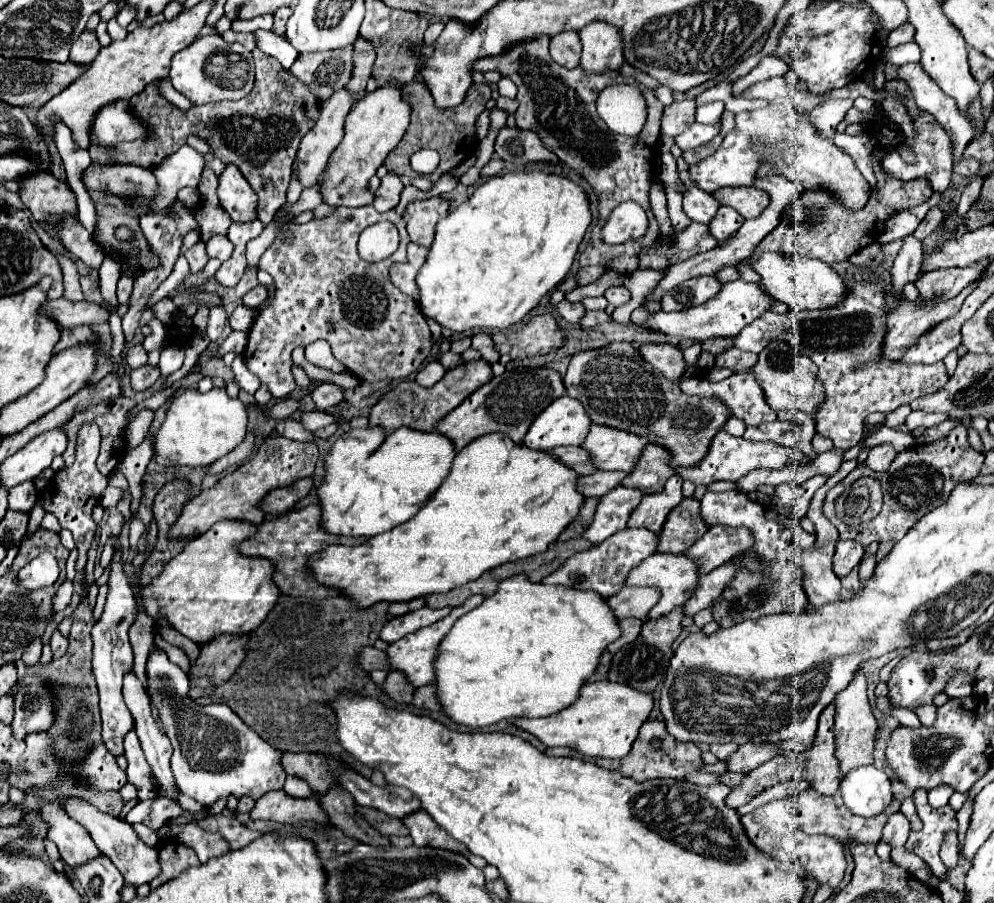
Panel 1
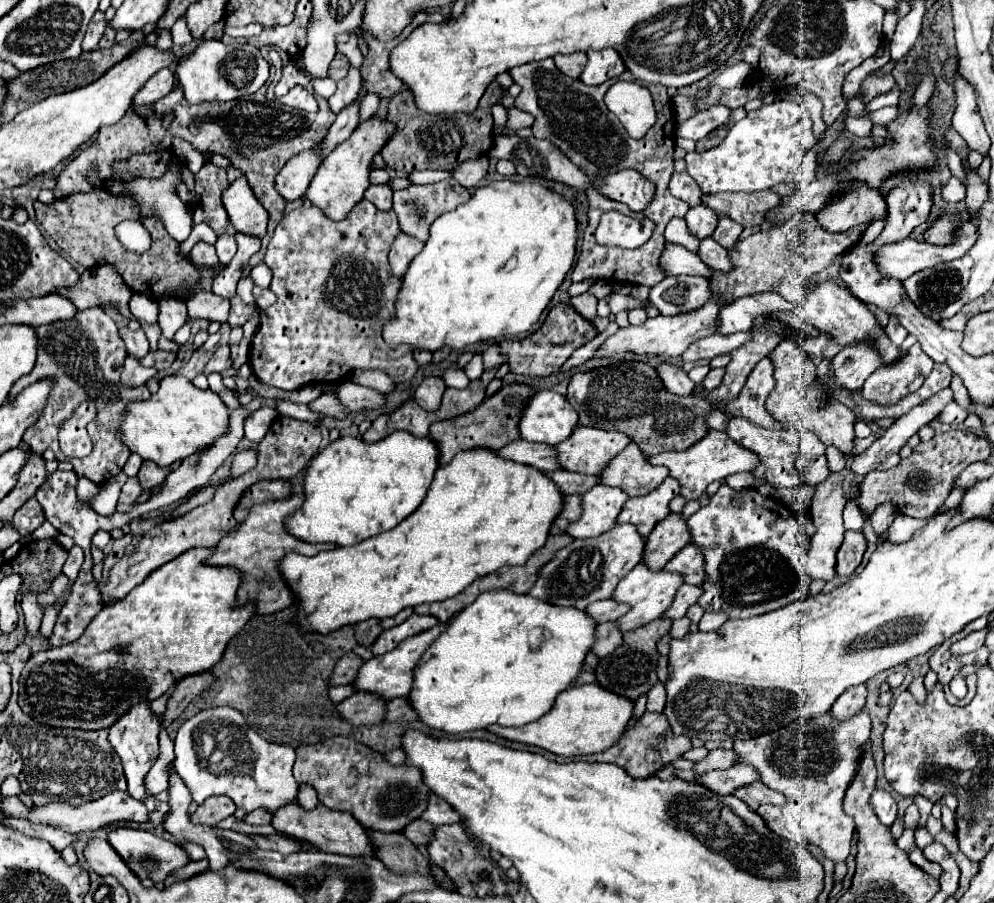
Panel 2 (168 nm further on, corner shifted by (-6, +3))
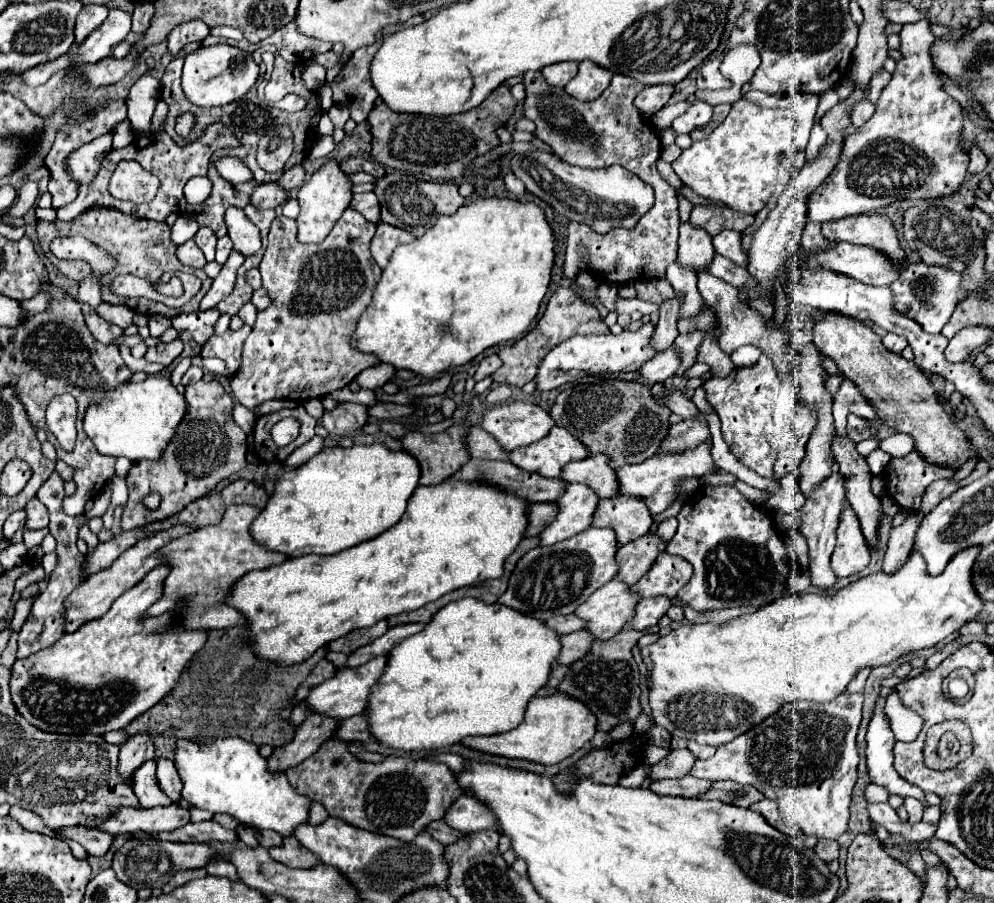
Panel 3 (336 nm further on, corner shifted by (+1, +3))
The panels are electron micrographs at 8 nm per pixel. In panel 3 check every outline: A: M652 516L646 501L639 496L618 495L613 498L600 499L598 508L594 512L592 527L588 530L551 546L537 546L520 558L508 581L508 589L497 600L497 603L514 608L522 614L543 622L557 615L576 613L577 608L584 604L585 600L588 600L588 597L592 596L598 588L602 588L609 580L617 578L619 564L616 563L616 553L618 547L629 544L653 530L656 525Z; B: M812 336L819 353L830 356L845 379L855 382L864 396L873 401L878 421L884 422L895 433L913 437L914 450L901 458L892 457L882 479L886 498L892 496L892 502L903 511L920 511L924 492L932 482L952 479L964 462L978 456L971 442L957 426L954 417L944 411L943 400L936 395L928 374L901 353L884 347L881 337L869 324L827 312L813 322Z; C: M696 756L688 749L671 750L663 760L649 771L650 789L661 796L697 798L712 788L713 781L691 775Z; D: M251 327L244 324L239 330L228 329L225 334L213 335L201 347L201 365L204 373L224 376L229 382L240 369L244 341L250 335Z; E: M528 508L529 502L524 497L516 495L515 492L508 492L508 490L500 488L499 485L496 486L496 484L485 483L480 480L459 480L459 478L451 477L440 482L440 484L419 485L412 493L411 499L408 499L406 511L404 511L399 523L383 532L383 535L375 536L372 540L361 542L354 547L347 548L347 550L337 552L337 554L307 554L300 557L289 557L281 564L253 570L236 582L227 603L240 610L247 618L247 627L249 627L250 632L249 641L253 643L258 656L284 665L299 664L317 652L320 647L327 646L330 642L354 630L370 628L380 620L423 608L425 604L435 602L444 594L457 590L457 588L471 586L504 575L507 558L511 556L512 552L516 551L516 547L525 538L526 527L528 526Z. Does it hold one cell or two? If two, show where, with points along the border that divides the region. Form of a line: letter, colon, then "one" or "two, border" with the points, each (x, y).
A: two, border (592, 527), (609, 527), (615, 534), (619, 545)
B: two, border (914, 449), (926, 459), (946, 464), (955, 470)
C: two, border (690, 774), (688, 773), (679, 778), (661, 778), (653, 781)
D: two, border (204, 358), (210, 356), (219, 357), (227, 368), (234, 373)
E: one

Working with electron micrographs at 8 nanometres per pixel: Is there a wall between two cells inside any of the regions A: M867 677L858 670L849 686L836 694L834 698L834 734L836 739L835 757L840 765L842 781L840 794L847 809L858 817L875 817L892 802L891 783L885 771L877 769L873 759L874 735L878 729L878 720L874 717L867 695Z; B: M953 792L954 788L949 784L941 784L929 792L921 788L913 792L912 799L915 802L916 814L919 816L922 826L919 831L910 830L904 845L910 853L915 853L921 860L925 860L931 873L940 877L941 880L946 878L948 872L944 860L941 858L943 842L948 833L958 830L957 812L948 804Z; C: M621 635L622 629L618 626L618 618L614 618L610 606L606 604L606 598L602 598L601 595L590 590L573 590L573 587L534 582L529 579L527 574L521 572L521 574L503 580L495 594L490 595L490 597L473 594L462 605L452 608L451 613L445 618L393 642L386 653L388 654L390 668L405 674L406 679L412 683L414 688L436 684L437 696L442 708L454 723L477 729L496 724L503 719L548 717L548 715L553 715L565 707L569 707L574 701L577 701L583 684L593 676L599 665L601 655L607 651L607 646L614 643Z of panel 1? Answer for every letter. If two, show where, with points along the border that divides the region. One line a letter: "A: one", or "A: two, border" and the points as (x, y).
A: two, border (871, 764), (856, 766), (842, 776)
B: two, border (928, 792), (927, 800), (933, 806), (937, 807), (947, 804)
C: two, border (486, 598), (465, 612), (440, 642), (434, 661), (436, 683)

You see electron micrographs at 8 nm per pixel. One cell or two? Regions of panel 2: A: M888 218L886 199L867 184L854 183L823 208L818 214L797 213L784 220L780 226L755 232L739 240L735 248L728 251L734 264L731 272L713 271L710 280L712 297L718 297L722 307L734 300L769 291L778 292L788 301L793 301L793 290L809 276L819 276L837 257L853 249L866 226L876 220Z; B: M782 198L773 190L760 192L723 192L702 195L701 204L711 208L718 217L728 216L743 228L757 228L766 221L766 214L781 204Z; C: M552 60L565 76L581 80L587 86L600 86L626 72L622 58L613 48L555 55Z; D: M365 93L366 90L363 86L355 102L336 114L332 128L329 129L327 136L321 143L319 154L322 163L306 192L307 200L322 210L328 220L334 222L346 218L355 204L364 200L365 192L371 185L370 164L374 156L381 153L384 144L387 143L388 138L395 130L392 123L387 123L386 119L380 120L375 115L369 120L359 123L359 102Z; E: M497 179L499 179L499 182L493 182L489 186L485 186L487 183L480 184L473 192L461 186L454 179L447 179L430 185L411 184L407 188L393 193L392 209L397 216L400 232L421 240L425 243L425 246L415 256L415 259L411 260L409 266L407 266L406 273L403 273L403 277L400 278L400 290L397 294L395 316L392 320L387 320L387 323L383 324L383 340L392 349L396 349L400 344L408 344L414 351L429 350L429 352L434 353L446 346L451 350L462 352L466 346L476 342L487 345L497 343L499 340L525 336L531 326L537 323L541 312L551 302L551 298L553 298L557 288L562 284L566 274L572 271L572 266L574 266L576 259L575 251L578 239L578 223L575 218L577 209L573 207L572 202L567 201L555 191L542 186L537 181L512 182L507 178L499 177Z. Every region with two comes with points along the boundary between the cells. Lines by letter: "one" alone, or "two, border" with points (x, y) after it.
A: two, border (816, 215), (816, 221), (829, 232), (842, 232), (860, 224), (866, 225)
B: one
C: two, border (587, 53), (587, 63), (578, 75), (578, 79)
D: two, border (360, 123), (351, 132), (350, 136), (342, 141), (323, 161)
E: two, border (472, 192), (464, 203), (439, 215), (432, 222), (425, 242)

